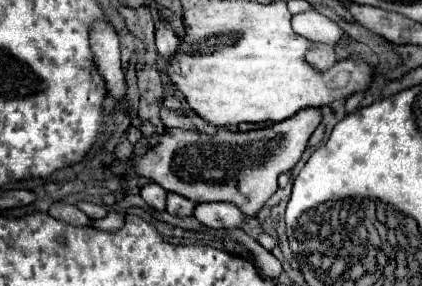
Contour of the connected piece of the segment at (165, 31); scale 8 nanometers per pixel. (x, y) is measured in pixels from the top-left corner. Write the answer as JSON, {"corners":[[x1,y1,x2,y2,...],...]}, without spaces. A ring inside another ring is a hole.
{"corners":[[158,18,156,22,156,48,160,54,172,54,178,48,178,36,166,18]]}

